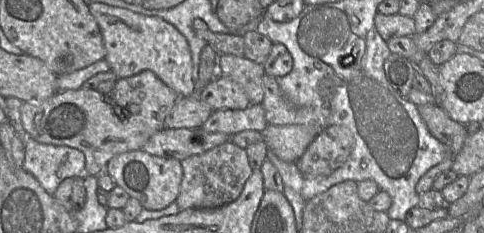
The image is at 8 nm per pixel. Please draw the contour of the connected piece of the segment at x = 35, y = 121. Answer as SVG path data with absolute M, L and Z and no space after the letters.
M144 70L131 77L118 78L107 93L80 88L57 91L44 102L23 102L21 123L25 134L40 143L80 150L85 156L84 175L97 177L105 172L112 158L141 150L152 135L161 131L179 98L154 72Z

